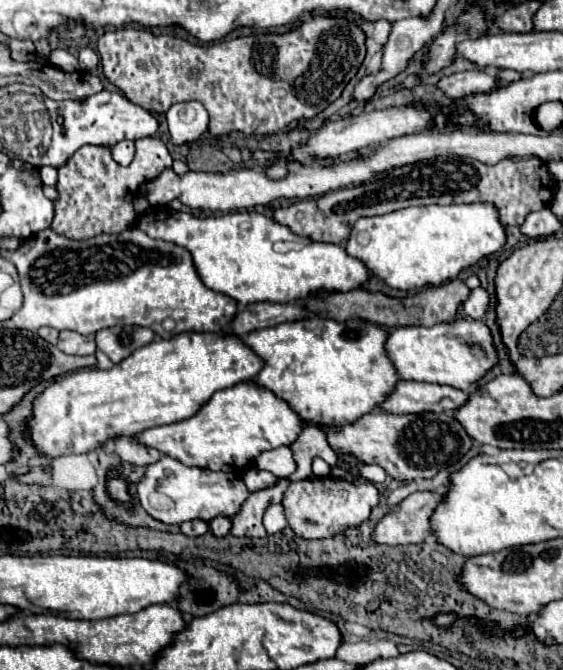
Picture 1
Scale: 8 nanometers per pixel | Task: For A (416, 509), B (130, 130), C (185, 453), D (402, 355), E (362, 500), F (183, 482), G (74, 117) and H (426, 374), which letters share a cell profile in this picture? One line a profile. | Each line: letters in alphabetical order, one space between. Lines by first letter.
A
B G
C
D H
E
F

